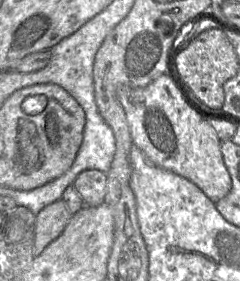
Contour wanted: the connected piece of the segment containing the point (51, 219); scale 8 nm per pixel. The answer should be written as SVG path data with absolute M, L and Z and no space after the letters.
M63 199L47 205L36 215L34 257L61 235L71 217Z

